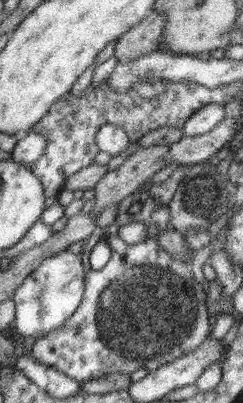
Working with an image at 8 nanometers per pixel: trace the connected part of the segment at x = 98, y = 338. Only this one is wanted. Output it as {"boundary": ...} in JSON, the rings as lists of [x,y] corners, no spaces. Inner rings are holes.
{"boundary":[[[136,191],[121,200],[117,208],[117,217],[104,230],[108,233],[108,244],[111,257],[100,270],[90,267],[89,257],[94,239],[88,240],[80,252],[85,272],[84,296],[74,314],[55,331],[50,331],[29,342],[27,352],[38,362],[47,364],[62,374],[84,382],[94,378],[102,378],[108,374],[132,374],[145,366],[148,373],[154,372],[163,364],[174,362],[177,358],[196,350],[204,339],[210,336],[211,325],[208,323],[208,305],[206,284],[198,283],[191,272],[190,265],[181,258],[169,255],[158,242],[161,230],[171,226],[168,206],[158,208],[154,197],[148,192]],[[134,202],[142,204],[142,209],[134,215],[127,213]],[[141,222],[146,225],[147,237],[138,244],[126,244],[120,238],[119,230],[125,224]]]}

